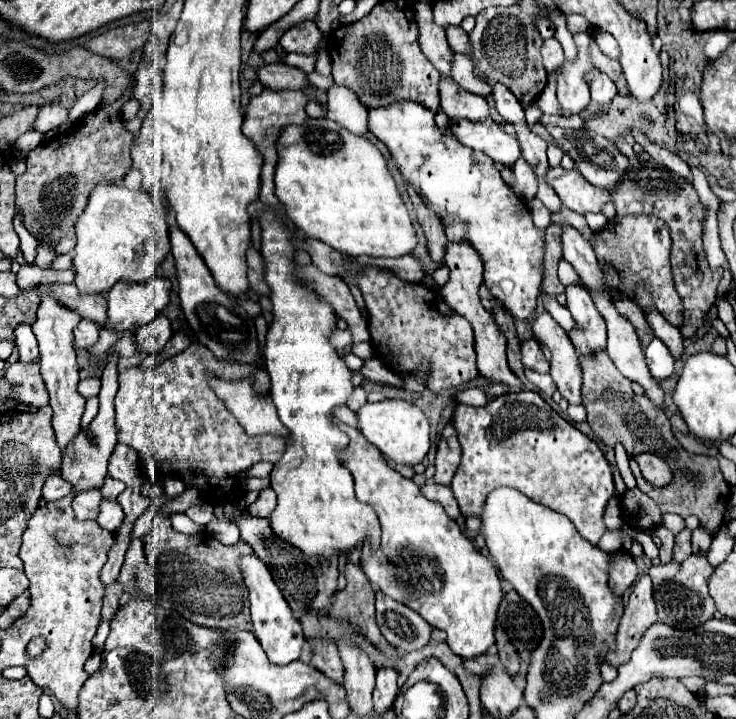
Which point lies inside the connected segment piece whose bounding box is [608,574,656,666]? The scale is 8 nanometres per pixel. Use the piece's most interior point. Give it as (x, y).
(640, 612)

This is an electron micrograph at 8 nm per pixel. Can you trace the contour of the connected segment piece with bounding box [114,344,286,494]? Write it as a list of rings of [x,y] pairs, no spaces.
[[[190,344],[184,352],[164,360],[154,370],[144,372],[140,368],[128,368],[118,376],[118,394],[114,398],[116,432],[118,442],[132,446],[144,460],[146,468],[150,456],[164,474],[174,468],[182,478],[196,476],[200,484],[214,484],[226,494],[234,488],[236,476],[254,462],[278,462],[284,454],[286,442],[278,436],[250,438],[234,414],[230,414],[224,402],[208,386],[206,374],[216,374],[224,380],[252,378],[260,392],[270,388],[270,378],[266,372],[260,372],[260,368],[216,360],[202,344]]]

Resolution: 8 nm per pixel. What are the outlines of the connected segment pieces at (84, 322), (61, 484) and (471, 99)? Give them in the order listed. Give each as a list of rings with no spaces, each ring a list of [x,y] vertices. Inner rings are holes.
[[[82,318],[78,322],[78,326],[74,328],[74,346],[78,350],[86,350],[90,348],[96,340],[98,340],[98,332],[100,332],[100,326],[96,326],[92,320],[88,318]]]
[[[50,474],[46,484],[44,484],[44,500],[60,500],[68,494],[68,482],[58,476],[58,474]]]
[[[442,76],[440,80],[440,106],[450,118],[470,118],[470,120],[482,120],[488,116],[488,102],[472,94],[464,88],[460,88],[452,78]]]

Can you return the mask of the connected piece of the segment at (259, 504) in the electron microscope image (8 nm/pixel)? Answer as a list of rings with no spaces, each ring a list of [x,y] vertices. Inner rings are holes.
[[[266,488],[260,492],[258,500],[254,504],[248,506],[248,512],[252,516],[260,516],[260,518],[268,518],[272,514],[272,510],[276,508],[276,494],[272,488]]]

